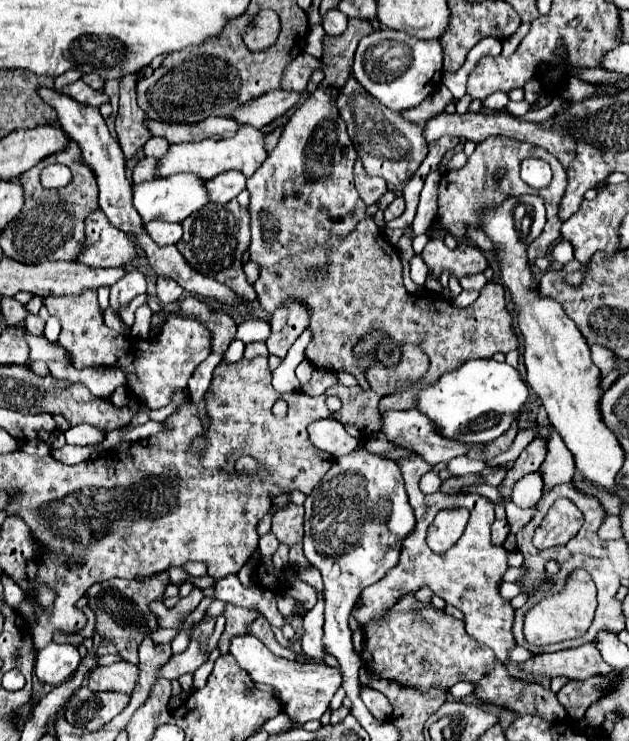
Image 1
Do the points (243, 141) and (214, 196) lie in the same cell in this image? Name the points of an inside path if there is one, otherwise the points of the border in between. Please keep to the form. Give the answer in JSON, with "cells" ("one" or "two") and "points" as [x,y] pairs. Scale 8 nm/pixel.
{"cells":"two","points":[[206,182],[213,177],[219,176],[221,173],[232,170],[241,172],[248,178]]}

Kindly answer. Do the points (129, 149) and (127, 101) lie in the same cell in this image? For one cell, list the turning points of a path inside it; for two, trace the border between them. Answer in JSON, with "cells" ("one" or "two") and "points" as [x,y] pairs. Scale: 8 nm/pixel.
{"cells":"one","points":[[124,125]]}

